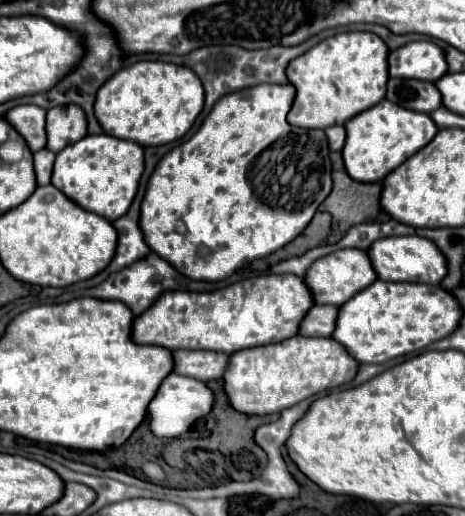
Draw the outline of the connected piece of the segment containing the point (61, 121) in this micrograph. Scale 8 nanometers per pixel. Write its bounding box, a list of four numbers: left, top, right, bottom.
[46,105,86,153]

